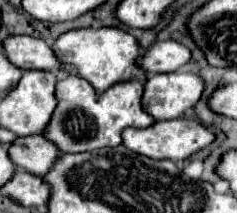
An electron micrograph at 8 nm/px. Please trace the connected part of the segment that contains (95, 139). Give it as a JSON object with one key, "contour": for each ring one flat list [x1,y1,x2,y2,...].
{"contour":[[66,76,64,80,58,80,54,94,58,94,58,106,54,108,46,134,42,136,52,140,62,152,90,152,104,146,118,146,122,142,120,134,124,128,146,128,154,122,154,118,148,116,140,106,140,82,116,82,106,92,96,94,86,80,78,76]]}

